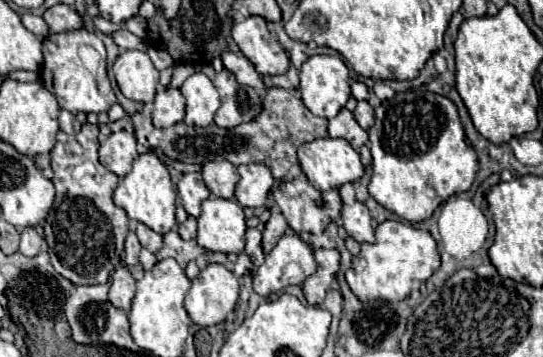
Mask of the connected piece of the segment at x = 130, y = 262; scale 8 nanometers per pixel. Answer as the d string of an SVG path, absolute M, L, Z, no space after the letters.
M129 232L127 240L125 240L125 258L123 258L123 262L127 266L135 266L139 262L139 250L141 250L141 244L139 244L137 236L133 232Z

